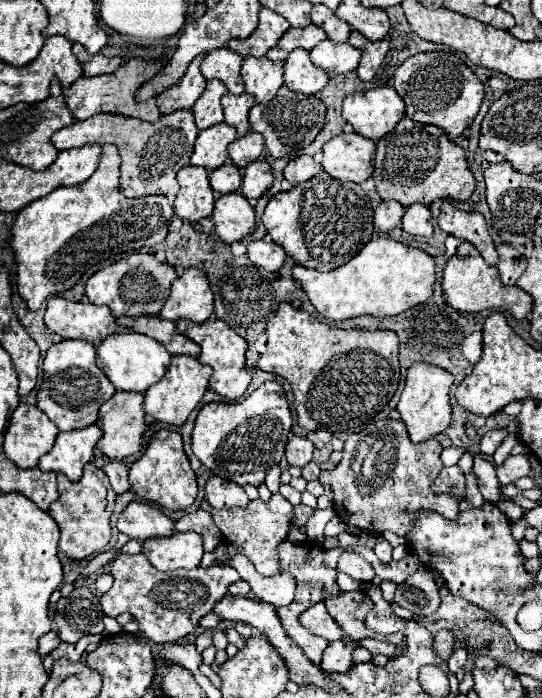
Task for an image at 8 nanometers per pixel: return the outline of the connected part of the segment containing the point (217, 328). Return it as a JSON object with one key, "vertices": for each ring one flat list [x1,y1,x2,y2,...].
{"vertices":[[212,318,204,324,192,324,190,320,178,320,176,330,180,334,188,336,190,340,194,340,202,348,202,354,198,360,202,364,208,364,214,370,214,374,210,378,210,388,216,394,220,394,228,400,236,400,246,392,246,388,250,386,250,374,246,372,246,348,248,348,248,344,236,330,232,330,226,322,222,322,218,318]]}

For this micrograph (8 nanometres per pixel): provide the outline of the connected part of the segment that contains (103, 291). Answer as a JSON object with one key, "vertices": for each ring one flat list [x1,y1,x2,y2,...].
{"vertices":[[132,254,120,262,114,262,102,270,98,270,86,282,86,298,92,304,104,304,112,310,116,318,120,316,158,316,164,302,170,296,170,286,178,278,176,270,160,262,152,254]]}

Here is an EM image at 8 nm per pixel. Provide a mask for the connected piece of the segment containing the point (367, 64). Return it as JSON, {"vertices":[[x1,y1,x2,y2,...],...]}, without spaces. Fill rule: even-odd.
{"vertices":[[352,32,350,40,348,40,354,48,362,50,362,60,356,68,356,74,362,82,368,82,376,76,376,70,382,66,388,50,390,50,390,40,384,38,380,42,370,42,368,38,364,38,360,32]]}

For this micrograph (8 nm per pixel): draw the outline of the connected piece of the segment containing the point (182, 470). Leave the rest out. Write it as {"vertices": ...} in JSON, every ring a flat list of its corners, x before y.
{"vertices":[[160,430,150,440,142,458,130,466,130,484,132,490,150,504,156,504,168,512,186,510,196,500,196,474,190,468,188,456,182,448,182,436,178,432]]}

